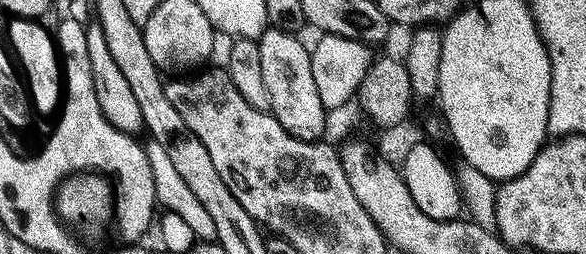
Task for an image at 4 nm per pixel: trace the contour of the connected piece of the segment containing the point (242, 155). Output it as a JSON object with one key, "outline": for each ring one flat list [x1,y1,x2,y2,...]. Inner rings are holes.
{"outline":[[210,67,193,79,171,80,166,94,188,123,188,131,208,147,208,155,212,155,220,179,228,183,228,191,236,195,240,207,252,215,258,226,263,225,262,217,278,217,289,222,290,227,298,227,298,213,310,213,322,227,327,225,326,217,369,215,352,191,339,150,327,143,293,137,273,113,246,102,225,68]]}

